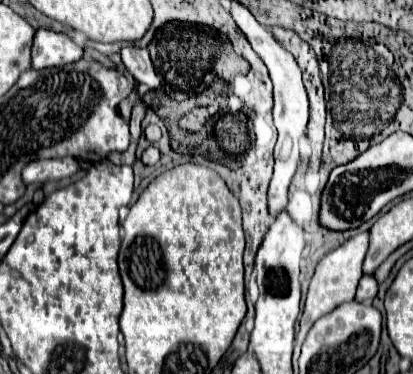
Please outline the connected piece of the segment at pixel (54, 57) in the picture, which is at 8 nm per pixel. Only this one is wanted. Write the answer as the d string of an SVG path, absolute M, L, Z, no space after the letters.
M40 29L36 31L36 41L32 47L32 67L60 67L68 63L80 61L84 55L84 47L74 43L66 33Z

